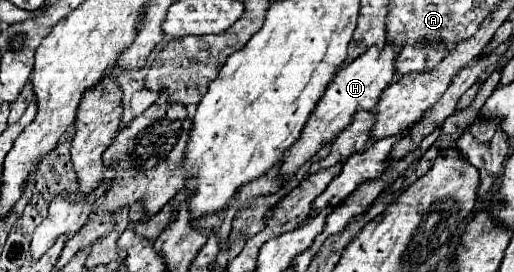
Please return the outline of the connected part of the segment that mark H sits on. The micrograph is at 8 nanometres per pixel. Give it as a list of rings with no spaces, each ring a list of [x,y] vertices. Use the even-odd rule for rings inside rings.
[[[387,44],[383,50],[367,50],[365,54],[361,54],[359,58],[355,58],[353,62],[349,62],[335,74],[335,78],[329,82],[325,94],[317,102],[317,108],[309,116],[305,130],[301,132],[301,138],[291,146],[287,158],[283,160],[283,164],[279,168],[281,182],[289,182],[289,178],[293,178],[293,174],[311,156],[315,156],[327,142],[333,142],[333,138],[337,138],[337,134],[343,132],[351,124],[353,116],[359,110],[373,110],[381,90],[385,86],[389,86],[395,76],[395,58],[397,58],[395,50],[397,48],[393,48],[393,44]]]

